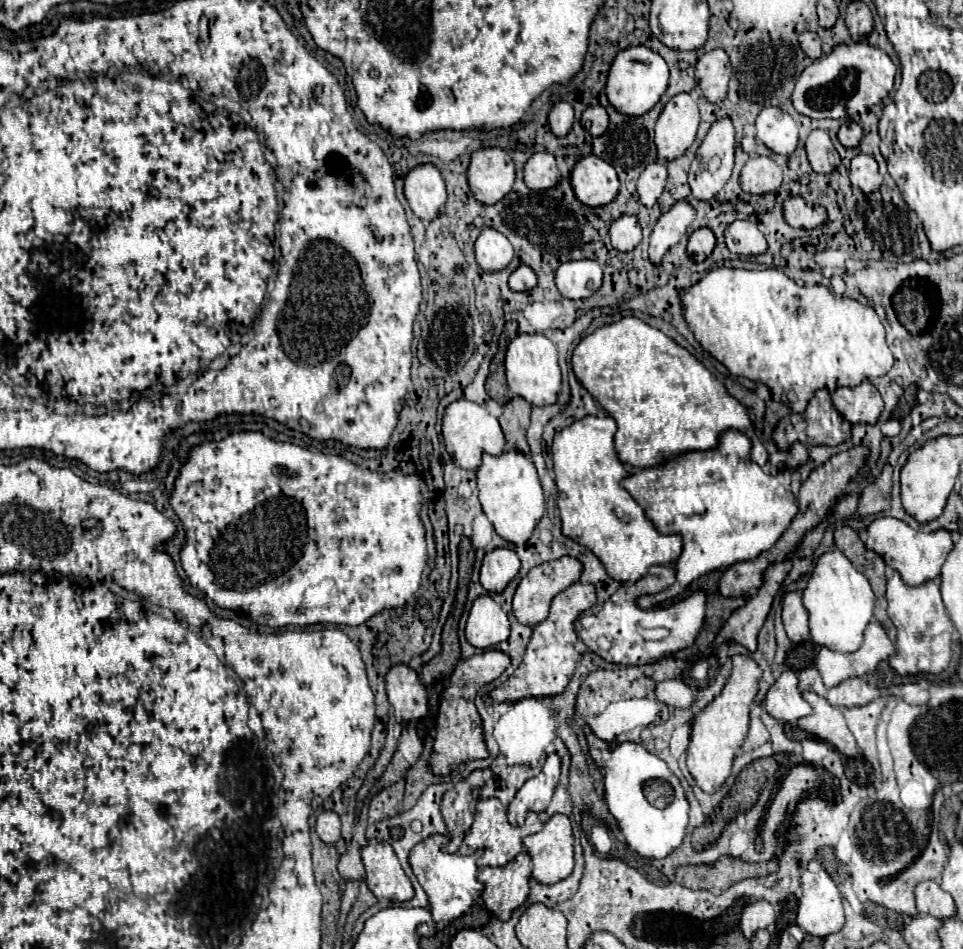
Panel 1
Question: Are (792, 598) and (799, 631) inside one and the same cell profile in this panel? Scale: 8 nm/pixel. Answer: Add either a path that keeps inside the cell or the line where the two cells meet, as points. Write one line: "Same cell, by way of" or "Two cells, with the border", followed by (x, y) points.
Same cell, by way of (799, 625)

